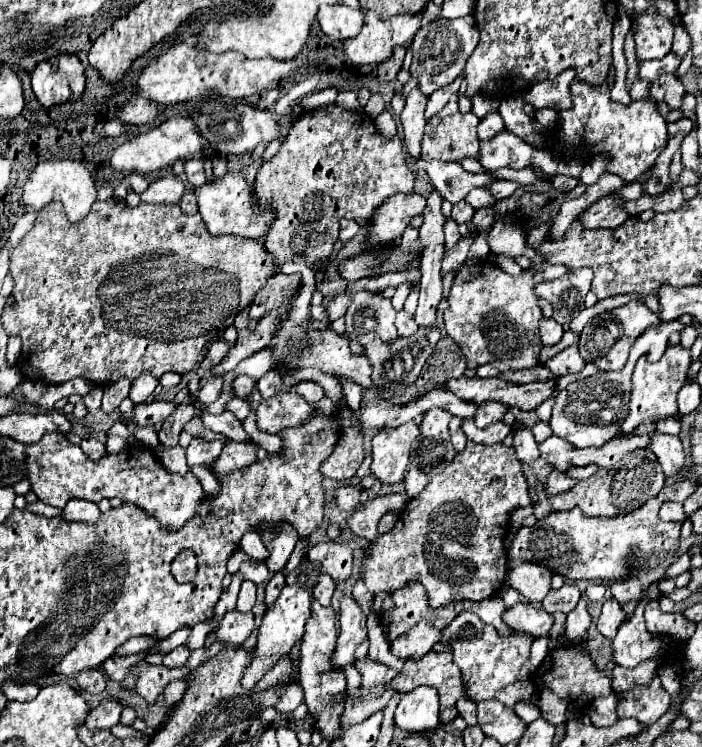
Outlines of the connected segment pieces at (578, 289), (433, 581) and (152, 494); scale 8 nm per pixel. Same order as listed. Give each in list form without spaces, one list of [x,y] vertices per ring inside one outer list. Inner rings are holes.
[[[578,268],[568,270],[564,276],[556,280],[546,280],[536,284],[536,296],[546,298],[554,314],[552,318],[560,324],[570,324],[570,320],[584,310],[584,298],[590,290],[592,282],[592,270],[590,268]]]
[[[468,440],[464,452],[454,456],[452,464],[442,474],[434,476],[418,498],[408,502],[394,528],[388,534],[380,534],[378,540],[368,546],[370,556],[364,566],[366,588],[372,594],[390,594],[396,588],[402,588],[406,582],[420,582],[428,590],[432,608],[440,608],[448,602],[464,598],[480,602],[494,596],[506,580],[508,556],[502,542],[514,506],[530,506],[528,484],[514,448],[504,444],[486,446]]]
[[[46,432],[36,444],[26,446],[26,476],[30,480],[32,492],[44,504],[64,508],[70,498],[82,498],[90,502],[100,502],[102,498],[120,498],[122,502],[134,502],[148,514],[156,516],[160,524],[170,530],[182,528],[190,516],[200,506],[204,490],[194,474],[172,474],[164,468],[160,458],[144,444],[128,444],[120,454],[104,454],[100,460],[92,462],[80,446],[68,442],[60,432]]]

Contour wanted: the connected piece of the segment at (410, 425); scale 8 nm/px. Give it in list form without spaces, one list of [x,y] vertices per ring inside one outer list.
[[[406,422],[396,428],[380,428],[372,438],[372,474],[382,484],[398,484],[408,468],[410,446],[420,436],[416,422]]]

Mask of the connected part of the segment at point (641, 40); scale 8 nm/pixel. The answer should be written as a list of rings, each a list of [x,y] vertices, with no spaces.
[[[648,6],[644,12],[632,18],[634,24],[634,42],[636,56],[640,60],[664,58],[672,48],[674,22],[662,16],[654,6]]]

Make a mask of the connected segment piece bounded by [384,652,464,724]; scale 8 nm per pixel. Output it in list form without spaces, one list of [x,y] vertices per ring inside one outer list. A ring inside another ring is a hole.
[[[430,652],[428,656],[422,656],[418,660],[408,660],[404,668],[400,670],[400,676],[392,680],[392,684],[386,684],[384,688],[410,692],[410,688],[416,686],[432,686],[438,690],[440,696],[440,722],[448,724],[452,722],[456,712],[456,700],[464,692],[460,668],[456,668],[450,652]]]

